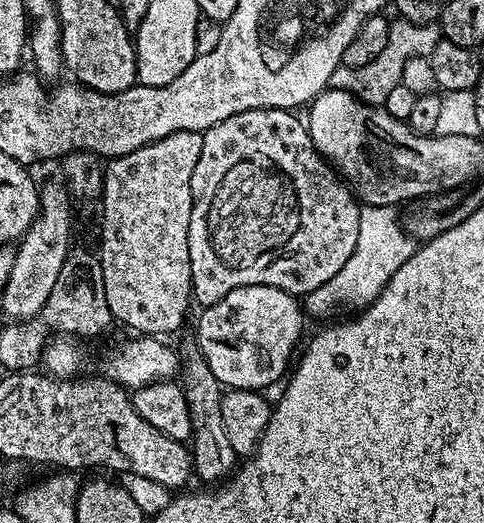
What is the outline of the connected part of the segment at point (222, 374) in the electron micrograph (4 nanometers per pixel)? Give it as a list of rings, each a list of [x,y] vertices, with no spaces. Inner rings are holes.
[[[249,285],[233,289],[200,312],[197,351],[213,369],[213,377],[220,385],[227,389],[267,389],[263,387],[284,378],[287,358],[305,320],[304,308],[296,296],[269,285]]]

